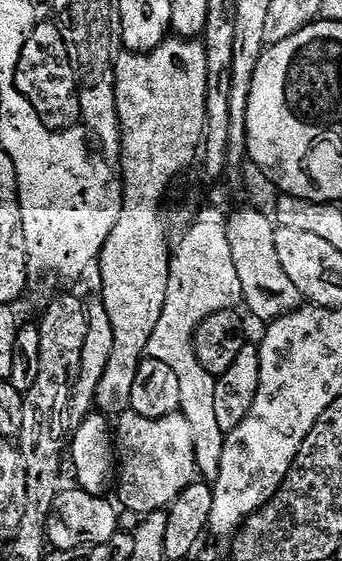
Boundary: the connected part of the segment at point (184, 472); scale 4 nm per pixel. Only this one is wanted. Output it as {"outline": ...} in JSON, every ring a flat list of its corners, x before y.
{"outline":[[129,410,124,415,118,416,113,427,113,438,117,456,117,491,119,487,120,499,118,502,122,509,133,510,142,517,149,516,155,511,169,508,183,490,196,482,193,432,189,430,189,421,185,421,182,413,150,419]]}

